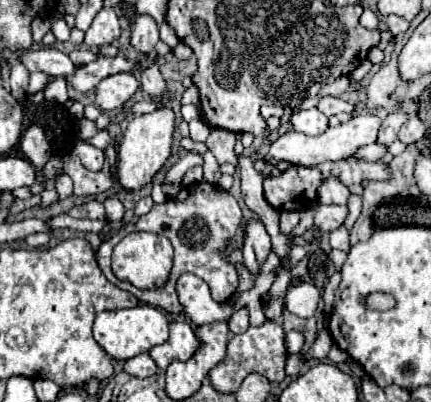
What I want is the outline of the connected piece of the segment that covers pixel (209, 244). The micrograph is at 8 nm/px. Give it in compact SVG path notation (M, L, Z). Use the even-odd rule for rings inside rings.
M197 182L191 186L183 186L181 192L175 198L169 198L165 204L155 204L151 208L149 214L139 216L135 222L135 230L145 230L145 232L155 232L155 234L163 234L171 240L173 248L175 248L175 258L173 258L173 270L171 270L171 278L167 282L167 286L163 290L139 290L135 286L131 286L129 282L119 282L113 272L111 272L111 252L117 246L119 240L125 238L125 226L111 234L109 240L103 240L99 252L97 252L97 262L99 268L103 270L103 274L107 276L107 280L111 284L115 284L117 288L131 292L139 302L155 306L155 308L163 308L169 314L185 314L183 304L179 302L179 296L175 292L175 284L181 278L181 274L195 274L199 278L203 278L209 288L211 288L211 296L215 302L229 302L231 296L237 292L239 286L239 274L237 268L229 262L229 258L225 256L225 248L229 246L229 242L233 240L233 236L237 234L237 230L243 224L243 214L237 200L225 190L209 184L209 182Z

